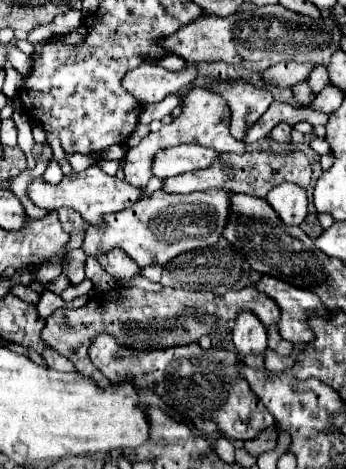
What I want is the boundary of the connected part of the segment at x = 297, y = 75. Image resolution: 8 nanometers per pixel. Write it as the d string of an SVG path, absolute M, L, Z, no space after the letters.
M278 63L274 71L264 71L262 81L274 87L292 87L310 75L310 65L306 63Z

